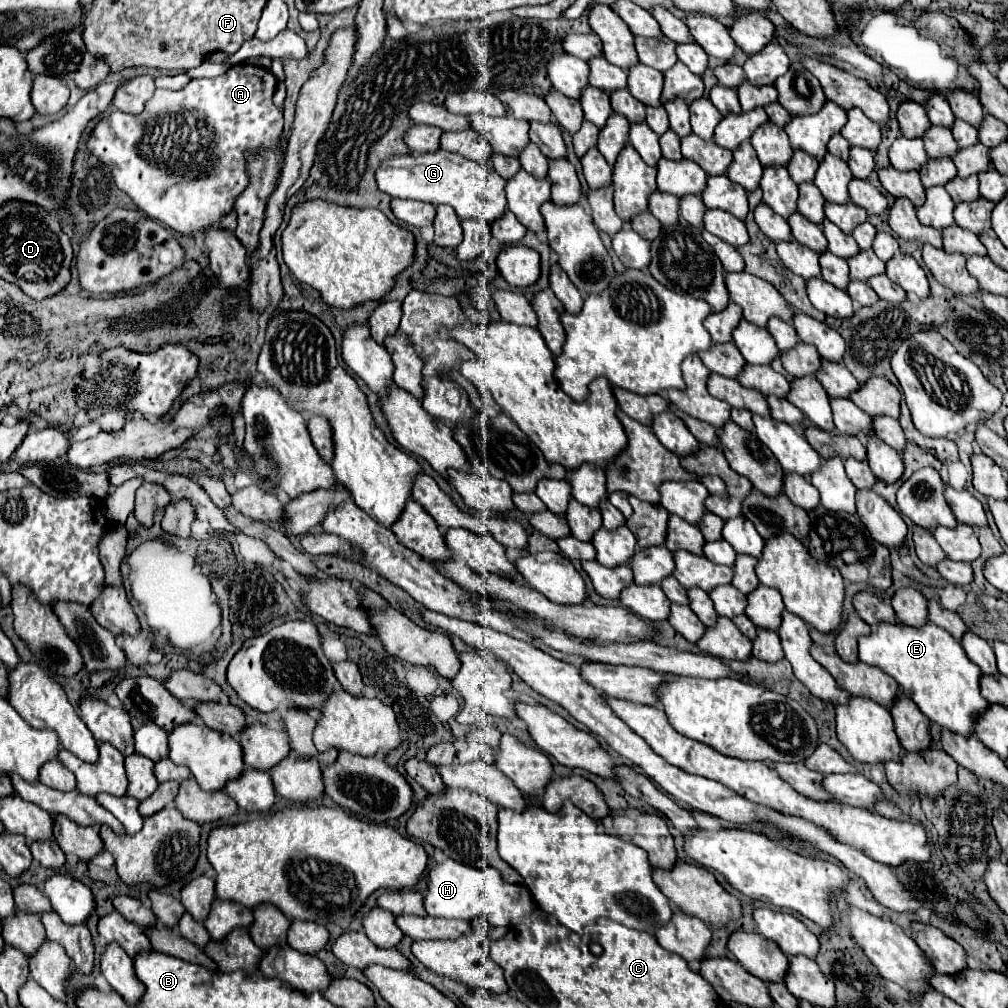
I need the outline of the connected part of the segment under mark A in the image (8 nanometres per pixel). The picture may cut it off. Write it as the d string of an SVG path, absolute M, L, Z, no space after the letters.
M239 63L215 79L191 79L179 91L157 89L139 115L113 111L101 119L89 139L89 151L111 167L117 187L127 193L147 217L193 237L205 233L233 211L237 195L249 181L243 157L245 147L273 147L279 141L283 133L283 113L271 101L273 91L275 77L271 71L247 63Z

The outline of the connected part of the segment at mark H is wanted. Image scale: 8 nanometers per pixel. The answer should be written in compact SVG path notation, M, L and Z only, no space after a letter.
M445 859L427 871L427 895L425 895L425 911L431 917L445 919L465 919L471 921L479 915L485 915L489 923L497 927L509 927L523 923L525 915L533 911L533 899L523 885L509 885L501 879L499 871L493 867L479 869L461 865L453 859Z

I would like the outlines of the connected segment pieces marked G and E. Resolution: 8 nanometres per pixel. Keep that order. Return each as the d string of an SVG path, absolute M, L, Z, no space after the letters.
M449 151L431 153L407 153L389 157L375 171L375 181L379 191L397 199L415 199L431 205L451 205L459 219L483 219L493 223L507 209L505 199L505 179L487 163L473 163L463 155L453 155Z
M899 621L879 623L869 635L859 637L859 661L881 667L915 701L925 717L959 735L973 735L973 715L989 707L979 693L979 667L969 661L961 643L949 631L931 621L921 627L909 627Z

